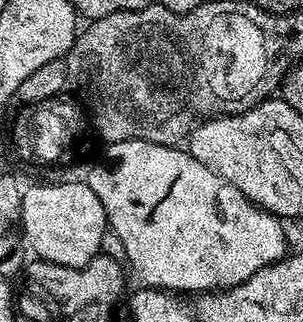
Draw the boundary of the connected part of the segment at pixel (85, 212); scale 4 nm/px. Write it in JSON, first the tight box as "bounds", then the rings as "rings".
{"bounds":[18,180,109,267],"rings":[[[83,180],[29,184],[22,195],[18,225],[24,228],[22,237],[27,248],[32,248],[39,260],[62,263],[62,267],[82,267],[90,263],[101,252],[104,233],[106,237],[109,232],[102,199],[98,199]]]}

